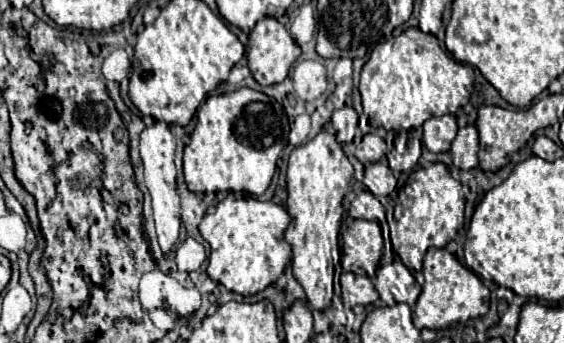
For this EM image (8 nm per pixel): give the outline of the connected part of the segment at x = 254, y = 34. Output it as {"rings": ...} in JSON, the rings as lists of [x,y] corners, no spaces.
{"rings":[[[263,18],[255,24],[255,28],[249,32],[249,42],[247,42],[247,66],[253,74],[253,78],[261,86],[271,86],[279,84],[287,78],[289,68],[293,62],[301,56],[301,48],[295,44],[295,40],[289,36],[287,28],[279,24],[275,18]]]}

